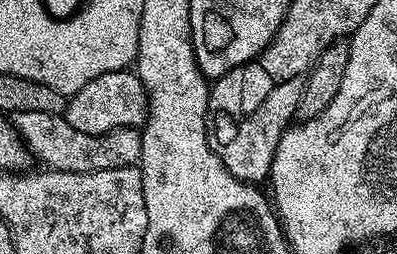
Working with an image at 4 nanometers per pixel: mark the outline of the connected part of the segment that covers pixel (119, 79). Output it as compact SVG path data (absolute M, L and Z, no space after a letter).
M129 69L111 71L79 87L79 91L66 100L63 116L75 131L83 131L83 135L103 135L116 129L140 130L149 116L149 92L136 72Z

